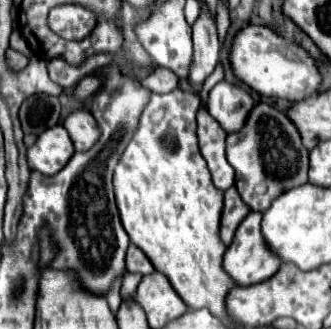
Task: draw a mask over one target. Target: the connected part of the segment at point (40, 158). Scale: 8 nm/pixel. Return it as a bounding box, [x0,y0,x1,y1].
[27,125,75,175]

